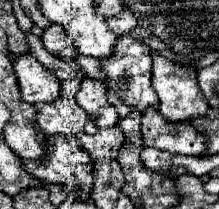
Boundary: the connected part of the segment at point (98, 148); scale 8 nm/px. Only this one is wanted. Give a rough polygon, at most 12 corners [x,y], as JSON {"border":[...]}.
{"border":[[119,126],[75,136],[93,160],[117,158],[125,144]]}

